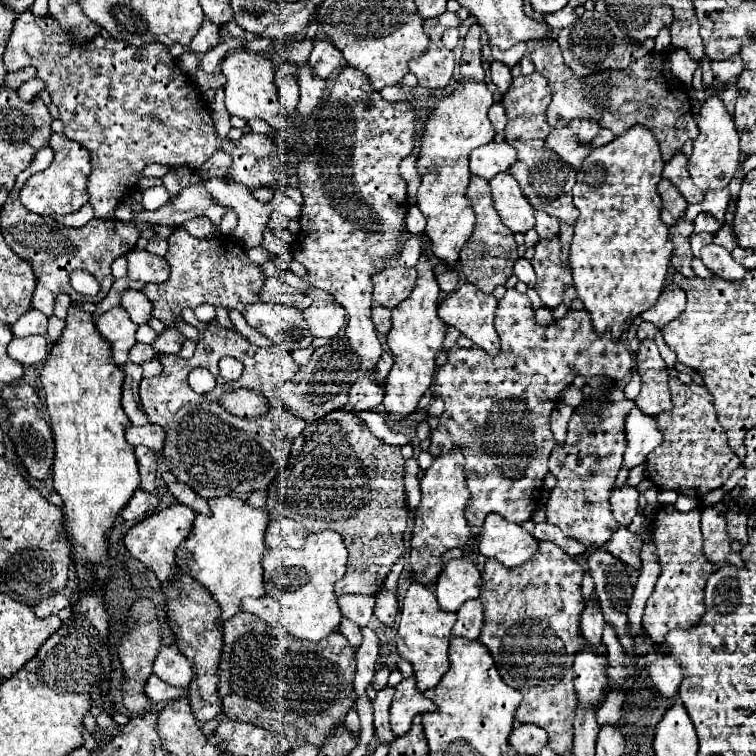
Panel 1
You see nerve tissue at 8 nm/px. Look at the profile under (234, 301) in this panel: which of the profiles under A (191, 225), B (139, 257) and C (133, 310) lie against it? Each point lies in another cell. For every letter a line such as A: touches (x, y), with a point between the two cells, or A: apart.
A: touches (196, 236)
B: touches (167, 277)
C: touches (149, 300)

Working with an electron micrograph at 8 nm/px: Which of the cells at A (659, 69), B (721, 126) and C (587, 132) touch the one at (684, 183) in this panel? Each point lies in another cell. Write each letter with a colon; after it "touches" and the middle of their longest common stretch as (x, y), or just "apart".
A: touches (673, 156)
B: touches (692, 180)
C: apart

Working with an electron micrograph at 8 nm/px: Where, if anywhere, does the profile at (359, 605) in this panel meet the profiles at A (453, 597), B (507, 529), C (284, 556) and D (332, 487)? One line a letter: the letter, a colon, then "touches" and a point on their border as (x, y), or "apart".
A: apart
B: apart
C: touches (338, 608)
D: touches (356, 593)

